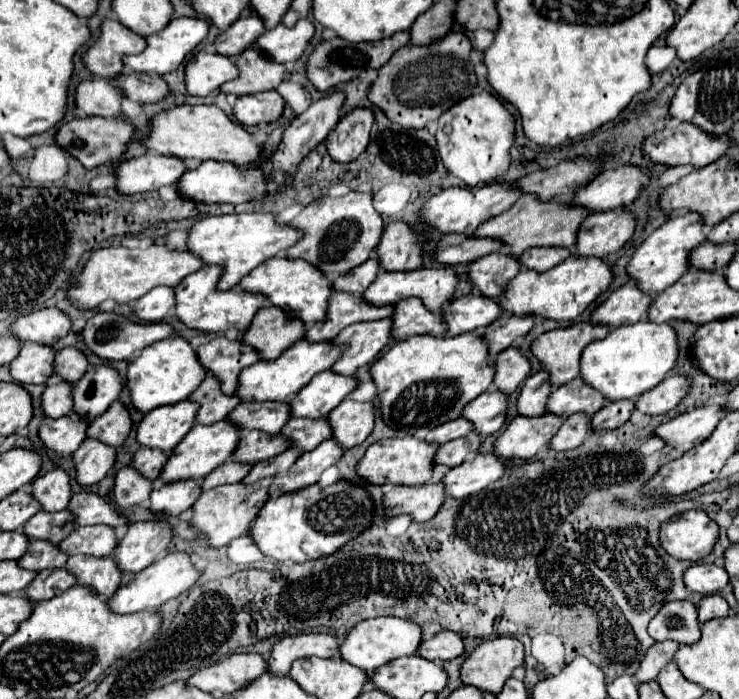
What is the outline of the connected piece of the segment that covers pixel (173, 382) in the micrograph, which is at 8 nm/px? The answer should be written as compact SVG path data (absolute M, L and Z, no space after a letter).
M179 336L159 340L143 348L141 354L133 358L127 366L127 388L131 394L131 404L139 412L147 414L153 408L187 400L191 392L195 392L199 382L203 382L205 374L207 372L199 366L199 360L195 358L195 350L189 346L187 340Z

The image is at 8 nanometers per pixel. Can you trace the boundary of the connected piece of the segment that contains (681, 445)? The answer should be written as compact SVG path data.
M707 406L707 408L695 408L689 410L677 418L671 418L663 424L659 424L653 430L653 436L661 438L667 446L685 452L695 446L699 446L717 426L717 422L723 418L721 406Z

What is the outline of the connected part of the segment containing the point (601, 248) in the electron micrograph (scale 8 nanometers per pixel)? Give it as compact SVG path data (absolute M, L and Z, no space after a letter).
M627 210L593 212L583 220L577 232L573 254L581 258L605 258L611 252L617 252L631 238L633 230L635 218Z

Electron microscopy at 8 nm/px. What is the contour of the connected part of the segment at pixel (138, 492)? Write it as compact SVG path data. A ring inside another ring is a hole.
M125 466L115 476L115 488L113 488L113 500L121 508L131 508L135 504L143 504L149 500L151 494L151 482L147 478L139 478L131 466Z

